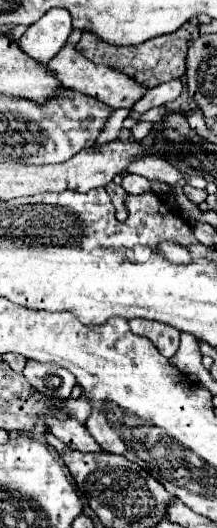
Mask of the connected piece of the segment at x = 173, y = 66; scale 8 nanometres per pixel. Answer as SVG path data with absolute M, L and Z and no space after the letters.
M187 23L181 29L177 29L175 33L161 35L161 37L155 37L151 41L145 41L145 43L139 43L139 45L129 45L129 47L115 47L115 45L105 45L105 41L99 41L99 37L95 37L95 33L85 31L81 35L81 41L77 43L77 49L87 59L91 59L93 63L113 67L113 69L129 75L137 83L145 85L147 89L151 89L151 87L155 87L159 83L165 83L165 81L169 81L173 77L185 75L187 49L197 37L199 37L199 29L195 25L191 25L191 23Z

